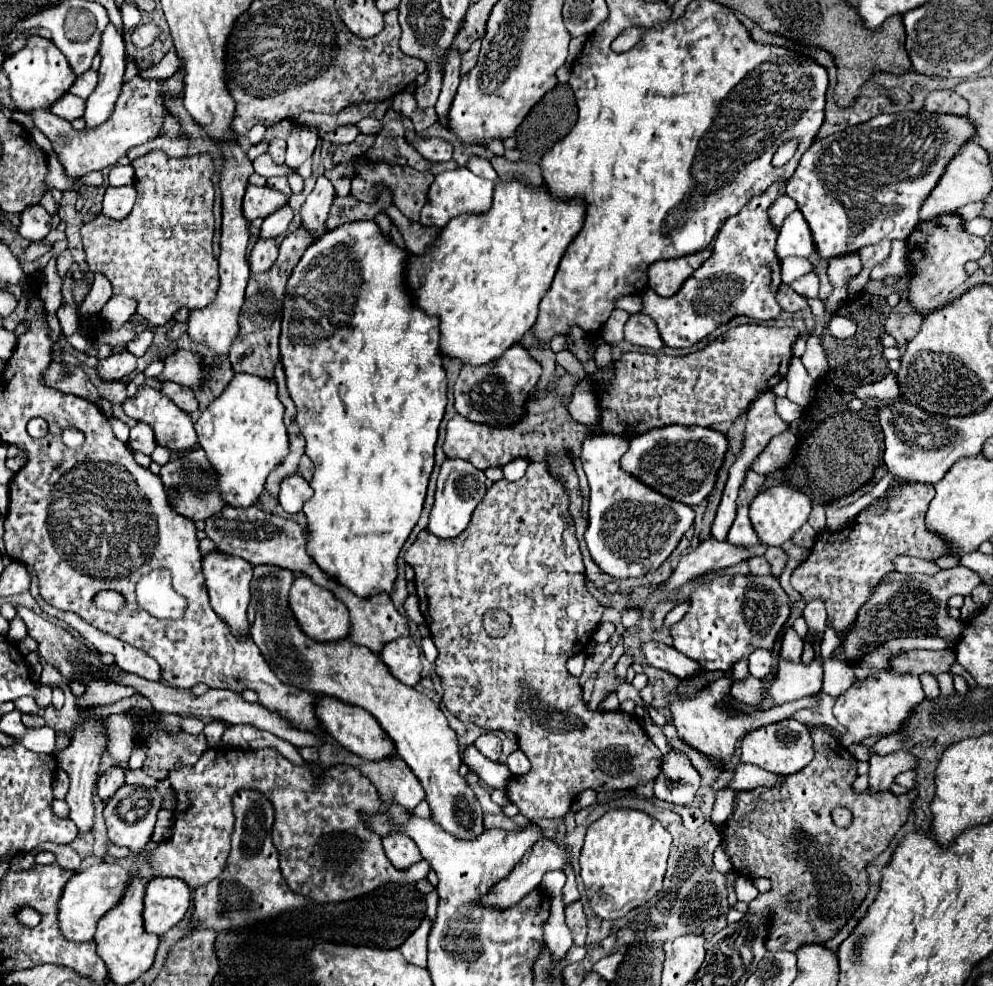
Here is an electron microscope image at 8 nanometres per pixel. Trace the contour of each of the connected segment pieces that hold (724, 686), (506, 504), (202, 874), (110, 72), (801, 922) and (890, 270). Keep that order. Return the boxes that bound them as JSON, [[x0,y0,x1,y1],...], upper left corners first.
[[668,676,818,766],[404,464,662,822],[146,748,430,904],[82,24,126,128],[722,726,916,952],[870,240,910,280]]

